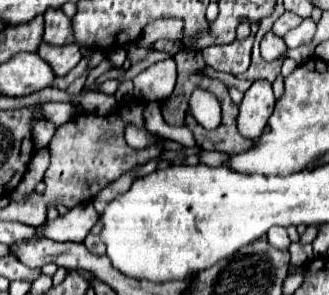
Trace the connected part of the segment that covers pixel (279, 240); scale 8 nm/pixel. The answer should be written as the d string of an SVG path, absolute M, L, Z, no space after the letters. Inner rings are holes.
M273 227L269 233L267 233L267 241L273 245L273 247L279 247L279 249L287 249L291 245L289 237L287 237L287 229L283 227Z

